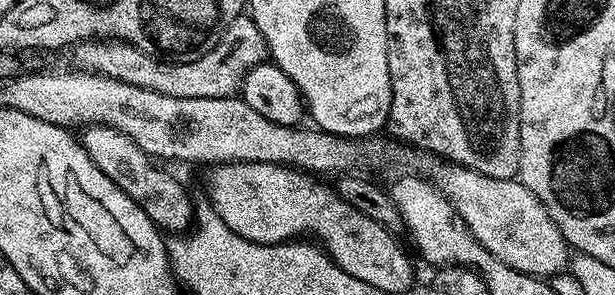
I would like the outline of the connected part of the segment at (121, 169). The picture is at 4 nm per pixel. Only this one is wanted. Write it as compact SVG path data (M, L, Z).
M92 124L81 129L80 143L98 169L108 174L108 178L112 178L112 182L116 182L116 186L120 186L120 190L124 190L163 233L182 234L193 225L196 204L190 201L185 186L164 169L157 168L158 164L132 138L106 124Z

